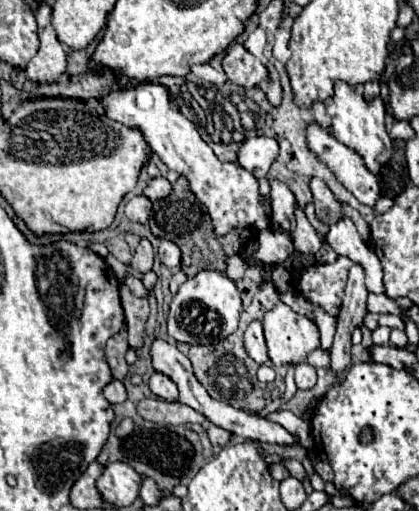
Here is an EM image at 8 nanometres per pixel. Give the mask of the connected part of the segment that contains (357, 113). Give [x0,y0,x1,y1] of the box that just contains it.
[325,82,393,174]

